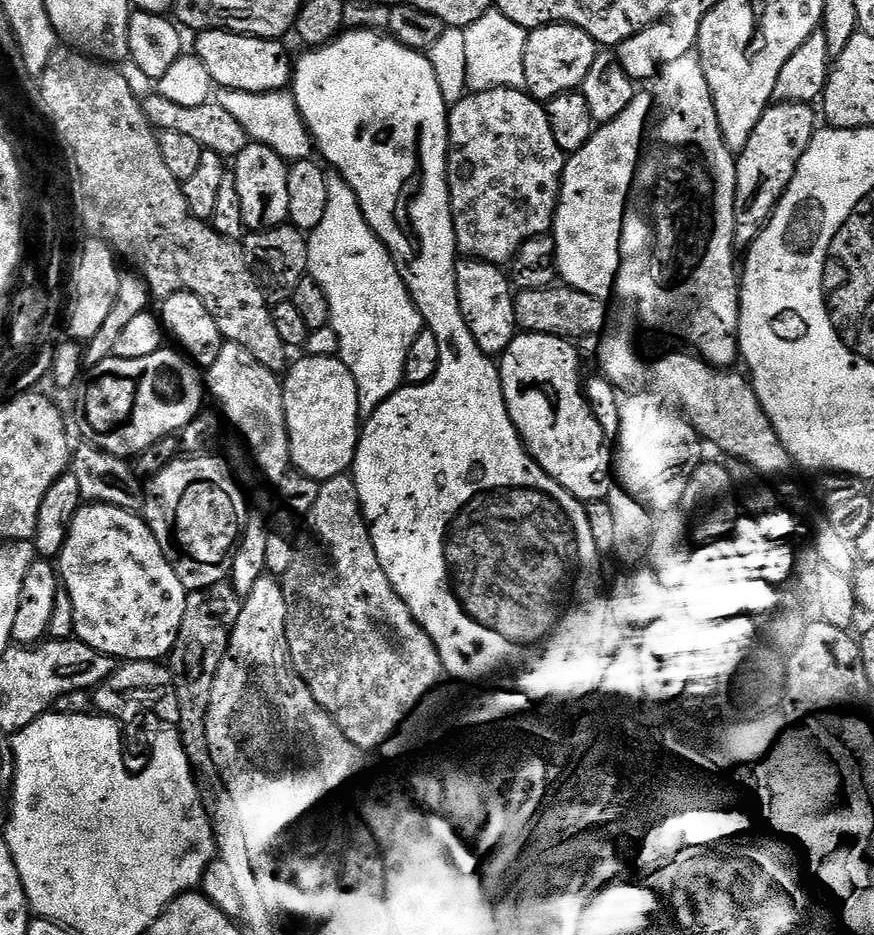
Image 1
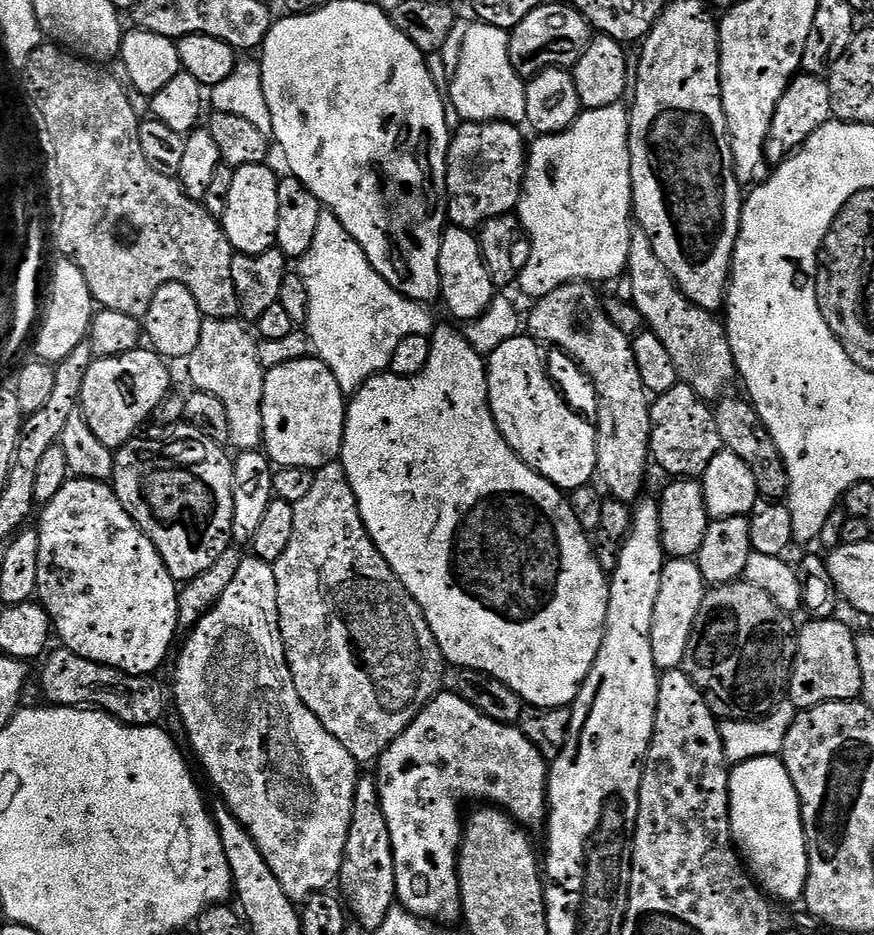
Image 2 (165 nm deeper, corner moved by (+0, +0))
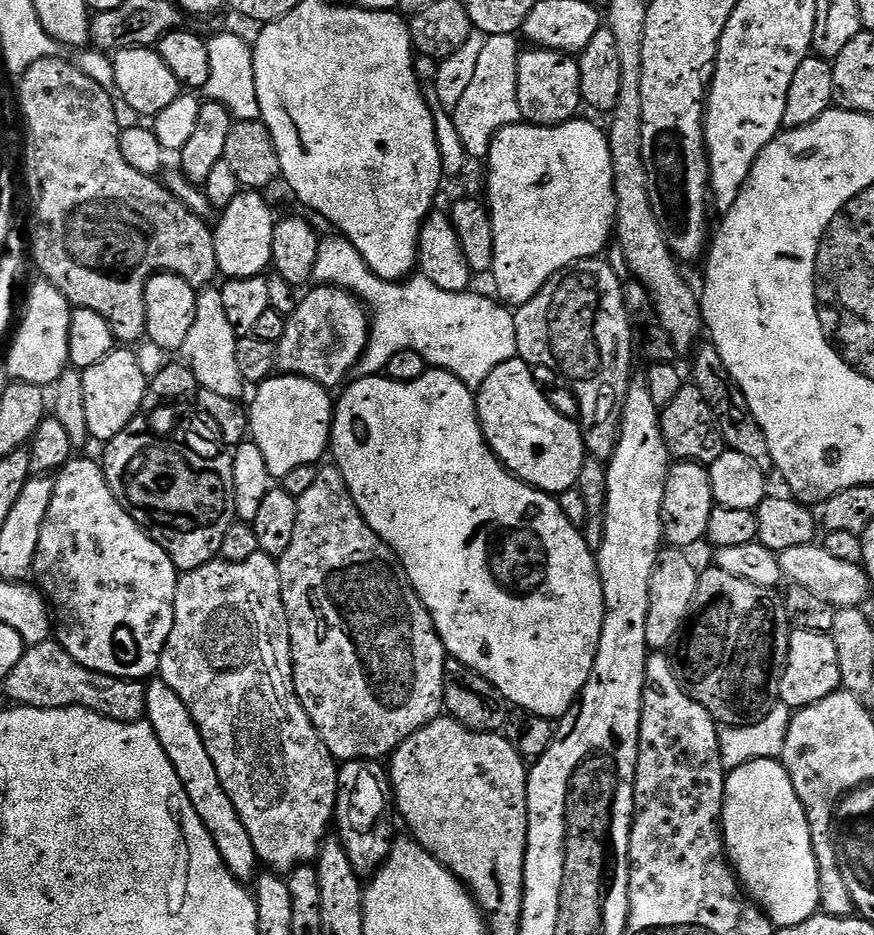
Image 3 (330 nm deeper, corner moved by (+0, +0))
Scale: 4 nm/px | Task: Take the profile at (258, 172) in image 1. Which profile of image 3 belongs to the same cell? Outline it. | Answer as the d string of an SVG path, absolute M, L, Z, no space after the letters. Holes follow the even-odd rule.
M241 190L219 213L220 221L214 224L214 250L218 254L219 275L229 280L254 278L269 271L274 250L274 230L277 217L272 208L256 190Z

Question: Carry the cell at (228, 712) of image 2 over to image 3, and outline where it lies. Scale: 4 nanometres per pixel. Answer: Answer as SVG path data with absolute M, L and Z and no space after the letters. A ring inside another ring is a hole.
M259 551L254 554L254 558L246 558L246 562L229 562L229 560L217 558L210 564L203 564L201 568L194 569L193 572L183 573L176 581L176 593L174 594L174 626L170 630L170 638L166 642L164 653L160 659L158 676L159 679L166 682L166 686L170 686L170 690L174 690L174 694L178 694L178 698L182 698L182 702L186 702L186 710L190 710L190 718L194 718L194 722L202 734L202 742L206 742L206 754L210 754L210 762L214 762L214 770L218 770L218 782L222 782L222 790L226 790L226 794L230 794L230 802L234 802L234 810L238 810L238 818L242 818L242 826L246 826L246 834L250 834L250 842L254 842L254 850L256 851L257 858L260 859L261 865L263 865L265 869L271 870L277 874L287 874L299 868L301 864L312 864L316 857L320 855L320 846L324 843L334 824L336 799L338 798L338 774L340 770L338 761L330 754L326 742L322 742L318 730L310 722L310 718L306 714L306 710L302 706L302 702L296 693L294 674L292 673L292 643L290 642L290 630L288 629L288 619L286 618L286 610L282 602L282 594L280 593L279 563L277 563L273 557L266 556L263 552Z

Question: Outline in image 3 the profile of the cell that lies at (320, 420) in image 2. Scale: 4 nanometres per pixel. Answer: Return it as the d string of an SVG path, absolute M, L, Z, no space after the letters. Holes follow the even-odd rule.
M273 374L268 379L263 380L258 385L255 385L254 392L256 397L253 398L252 404L248 408L248 426L250 429L251 443L258 446L258 450L262 450L262 454L266 458L266 466L270 470L273 478L283 478L286 474L290 474L290 470L294 470L297 466L306 466L307 464L319 465L320 459L326 456L330 448L330 441L332 439L332 413L334 411L334 396L327 388L323 388L318 382L314 382L305 376L290 376L287 374Z

